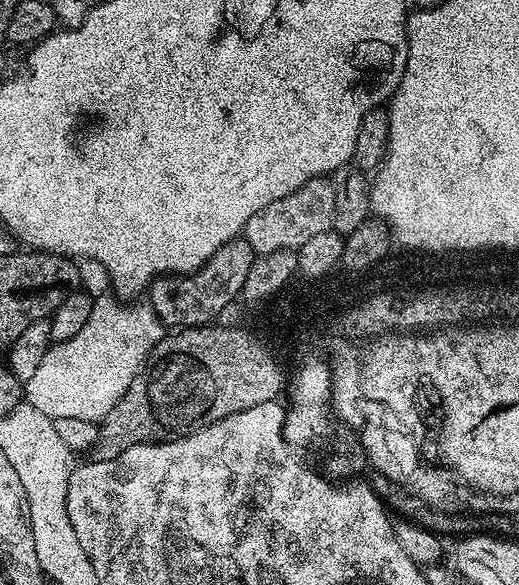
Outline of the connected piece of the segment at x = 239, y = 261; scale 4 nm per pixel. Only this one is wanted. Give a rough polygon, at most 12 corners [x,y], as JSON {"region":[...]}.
{"region":[[227,242],[187,276],[161,276],[150,305],[165,327],[207,326],[240,298],[254,261]]}

